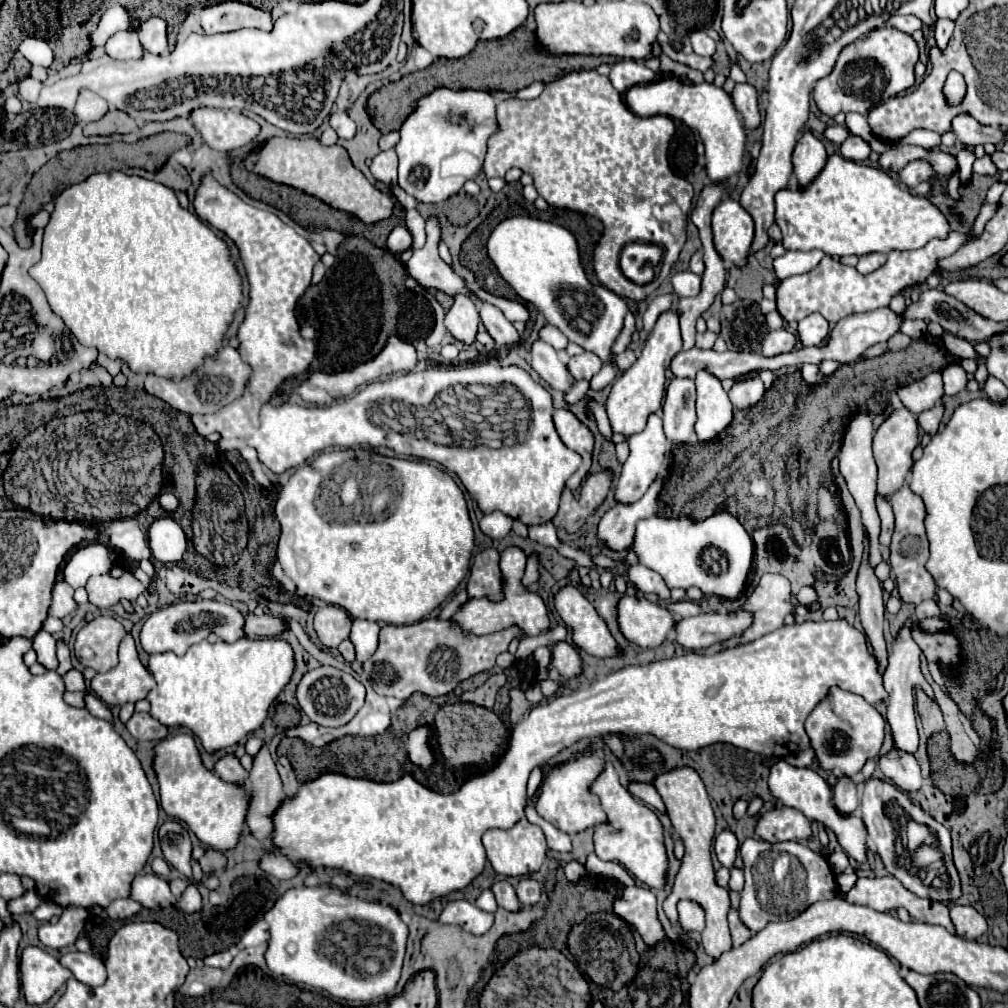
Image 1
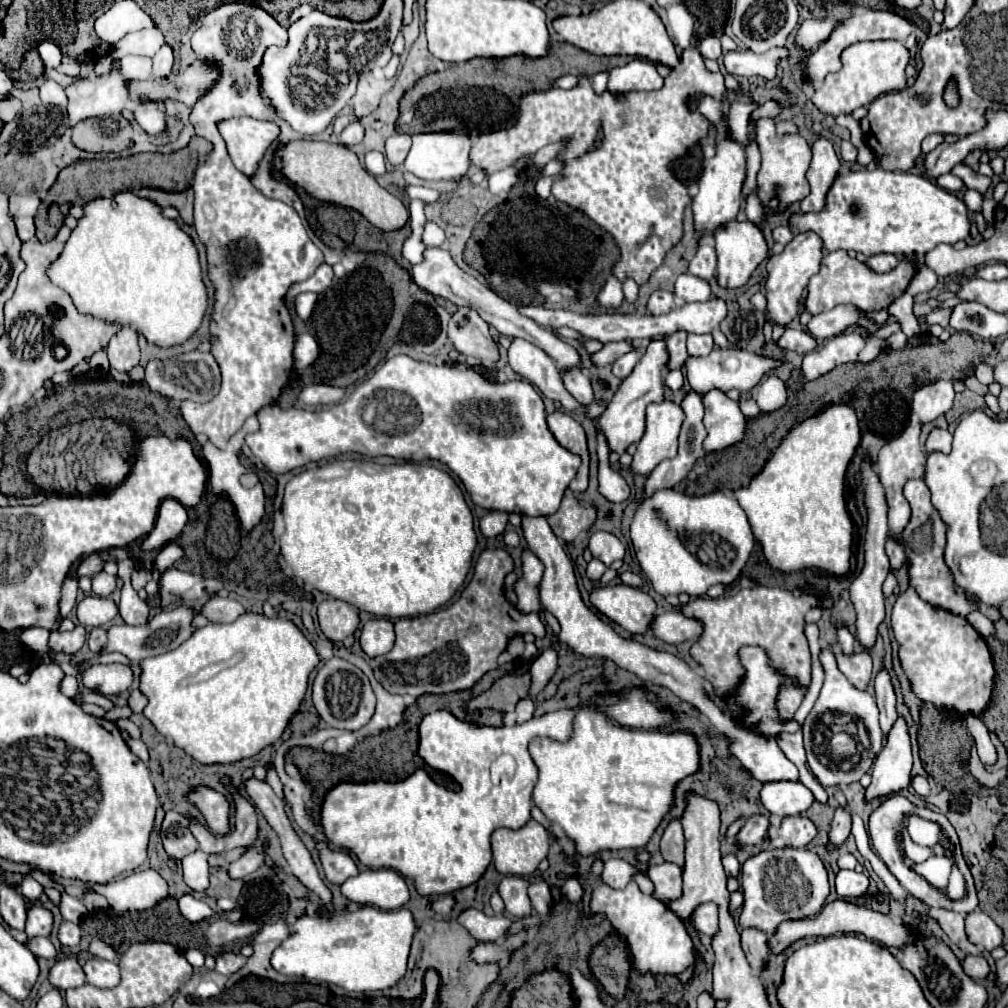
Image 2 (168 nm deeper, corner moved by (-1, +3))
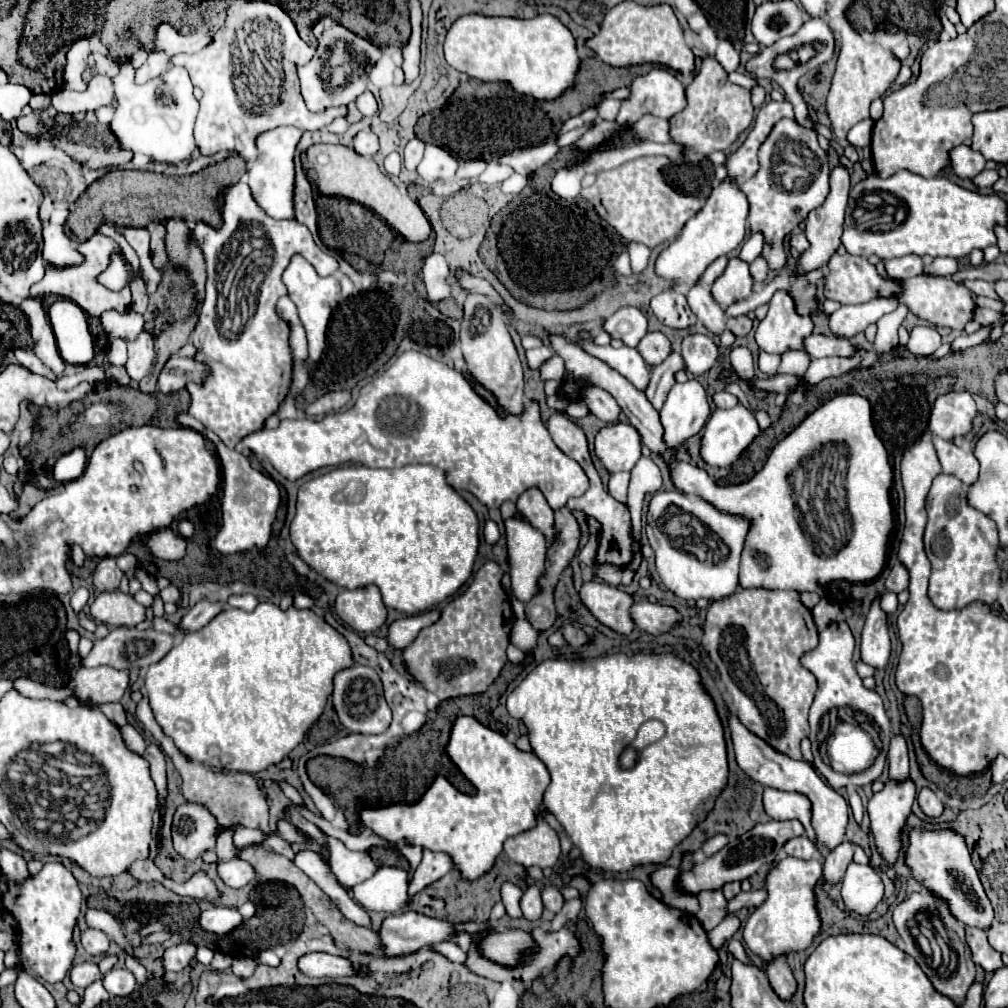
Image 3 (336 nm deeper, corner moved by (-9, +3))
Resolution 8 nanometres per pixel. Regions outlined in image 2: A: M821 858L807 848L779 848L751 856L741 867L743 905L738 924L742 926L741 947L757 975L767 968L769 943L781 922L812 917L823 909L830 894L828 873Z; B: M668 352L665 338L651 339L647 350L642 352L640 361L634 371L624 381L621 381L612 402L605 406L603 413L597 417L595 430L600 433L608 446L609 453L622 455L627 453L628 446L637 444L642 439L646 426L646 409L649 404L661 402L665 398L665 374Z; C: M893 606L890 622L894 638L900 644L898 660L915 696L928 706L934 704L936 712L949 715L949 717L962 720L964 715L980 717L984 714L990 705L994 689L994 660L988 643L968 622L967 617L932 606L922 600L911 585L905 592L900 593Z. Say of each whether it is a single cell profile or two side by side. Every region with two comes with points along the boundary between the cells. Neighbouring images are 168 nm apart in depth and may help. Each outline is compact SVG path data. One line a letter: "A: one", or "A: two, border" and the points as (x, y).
A: two, border (743, 929), (753, 927), (764, 931), (771, 938)
B: one
C: one

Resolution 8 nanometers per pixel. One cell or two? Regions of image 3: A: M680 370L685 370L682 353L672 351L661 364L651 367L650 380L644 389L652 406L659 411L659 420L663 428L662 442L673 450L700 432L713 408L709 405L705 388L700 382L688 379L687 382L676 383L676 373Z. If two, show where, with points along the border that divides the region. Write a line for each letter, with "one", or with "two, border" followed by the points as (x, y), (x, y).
A: two, border (676, 383), (667, 393), (659, 410)

